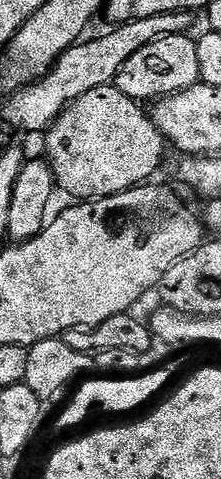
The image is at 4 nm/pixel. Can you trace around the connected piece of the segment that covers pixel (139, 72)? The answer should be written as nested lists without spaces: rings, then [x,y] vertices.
[[[174,33],[165,39],[157,39],[157,43],[149,43],[149,47],[141,47],[137,55],[129,55],[125,67],[121,67],[113,83],[134,101],[151,103],[158,98],[185,91],[200,84],[200,81],[196,38]]]

